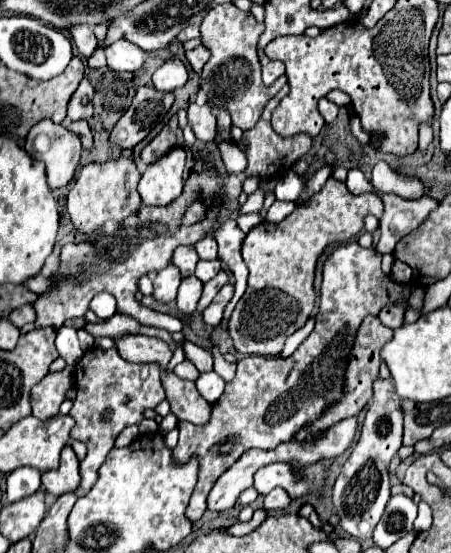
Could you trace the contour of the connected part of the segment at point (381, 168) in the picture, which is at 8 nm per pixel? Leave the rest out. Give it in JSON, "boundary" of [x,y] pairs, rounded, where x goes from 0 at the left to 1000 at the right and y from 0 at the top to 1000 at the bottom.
{"boundary":[[[840,291],[823,313],[823,335],[845,349],[876,349],[894,360],[925,363],[942,353],[942,331],[929,320],[885,313],[863,295]]]}

